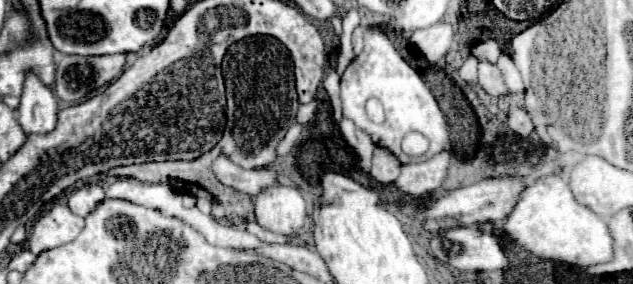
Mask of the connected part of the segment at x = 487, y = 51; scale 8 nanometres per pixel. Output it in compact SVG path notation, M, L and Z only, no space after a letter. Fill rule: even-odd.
M484 40L484 42L480 42L480 44L474 44L472 46L472 54L476 56L476 58L484 58L484 60L488 60L488 62L496 62L498 60L498 54L500 54L500 46L498 46L498 42L496 40Z

